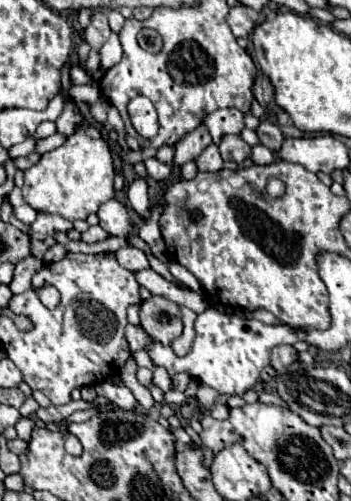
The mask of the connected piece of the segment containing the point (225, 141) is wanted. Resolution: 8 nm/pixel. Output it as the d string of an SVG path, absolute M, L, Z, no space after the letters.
M224 135L218 147L220 147L220 155L224 161L242 163L246 157L250 157L250 145L242 141L240 135Z

